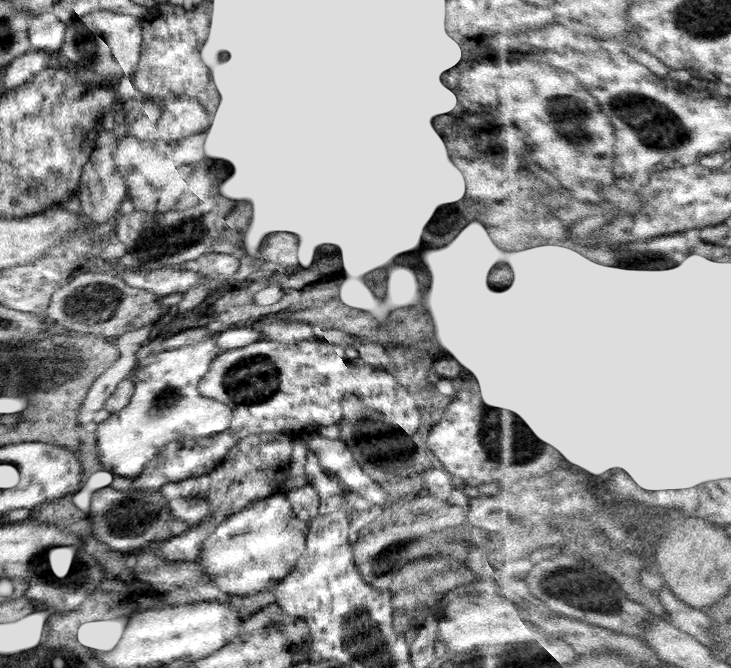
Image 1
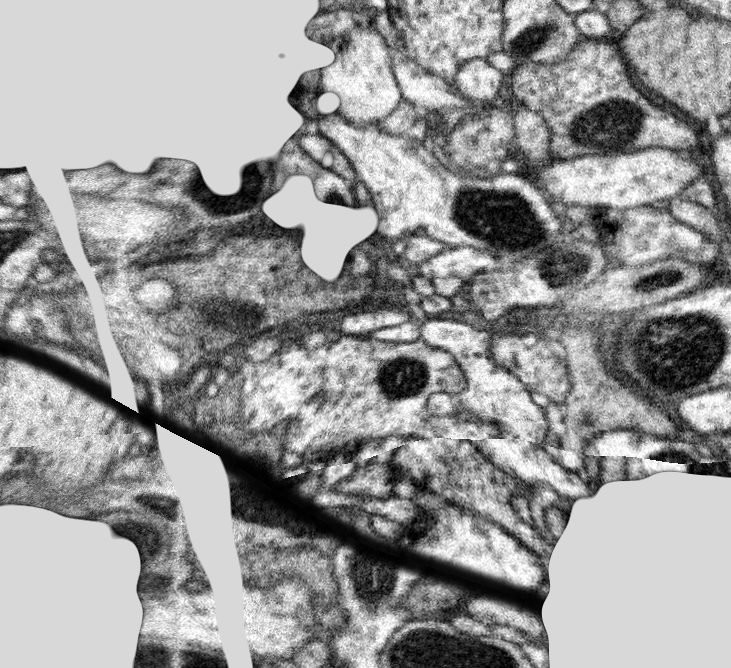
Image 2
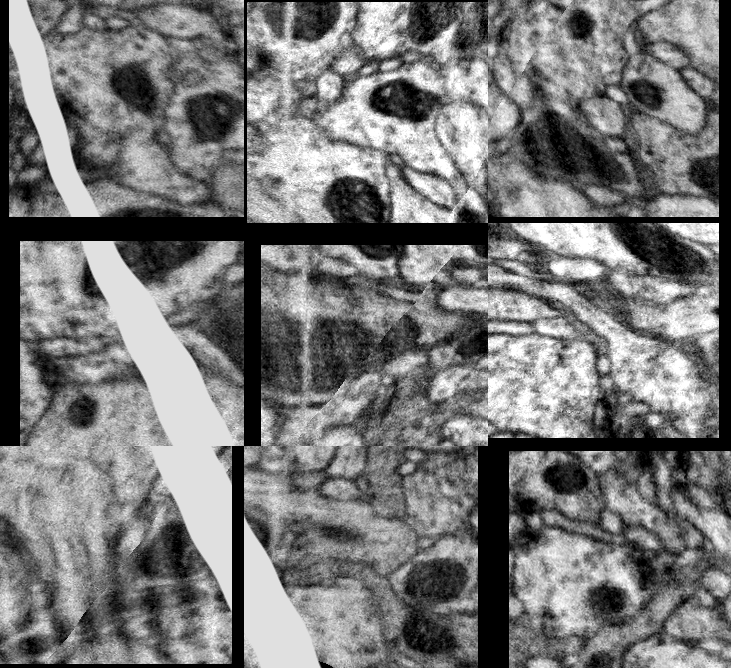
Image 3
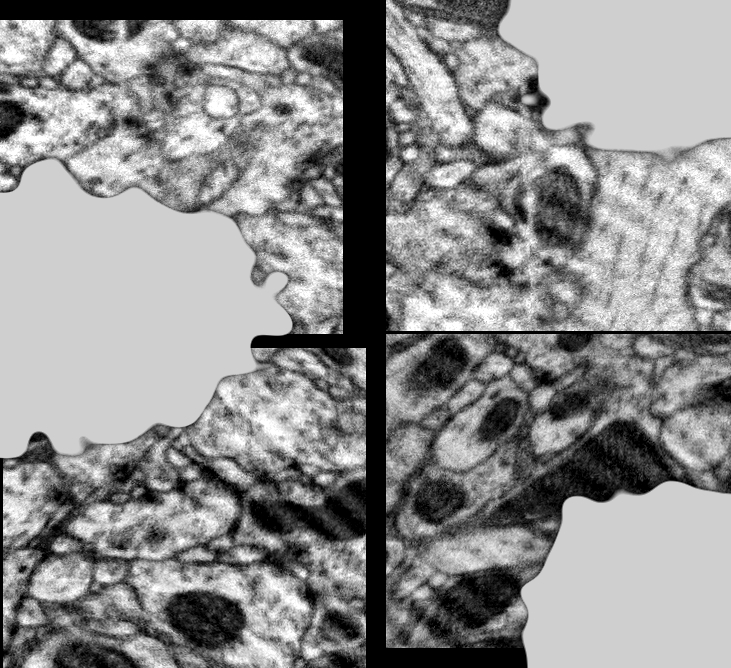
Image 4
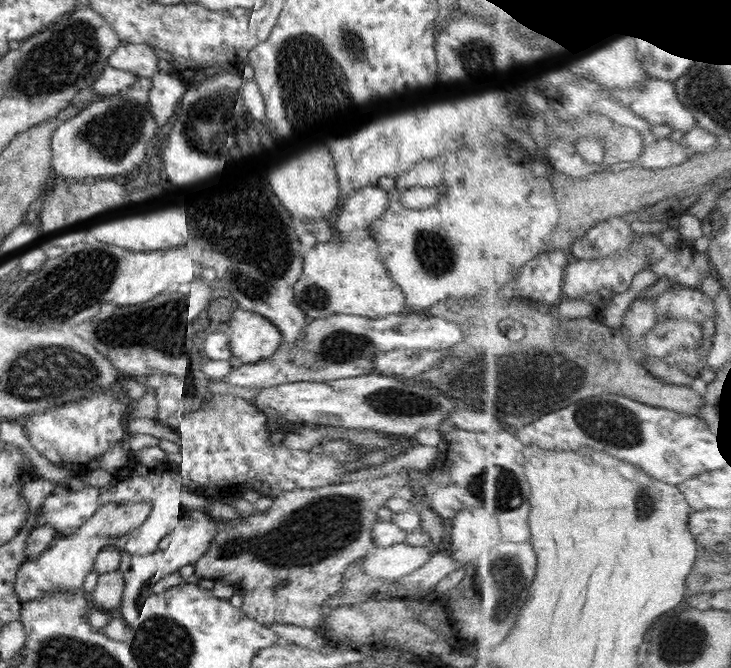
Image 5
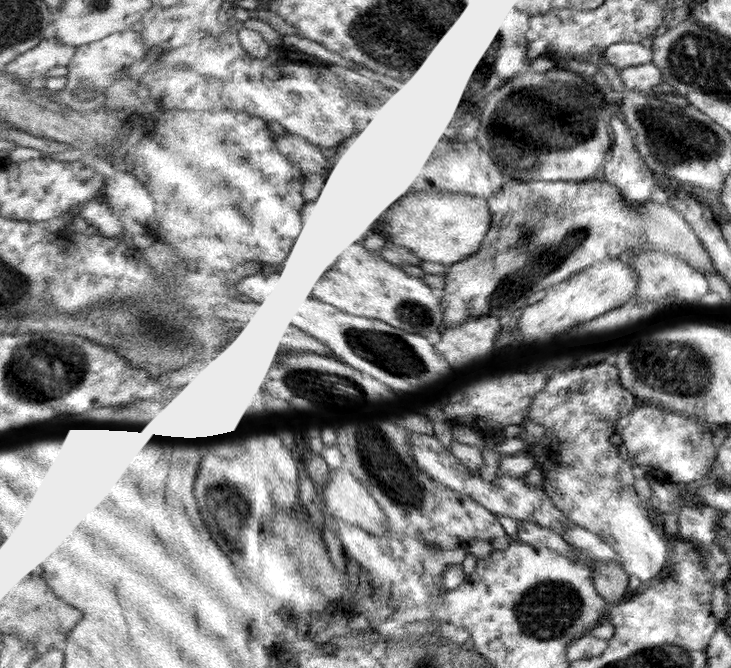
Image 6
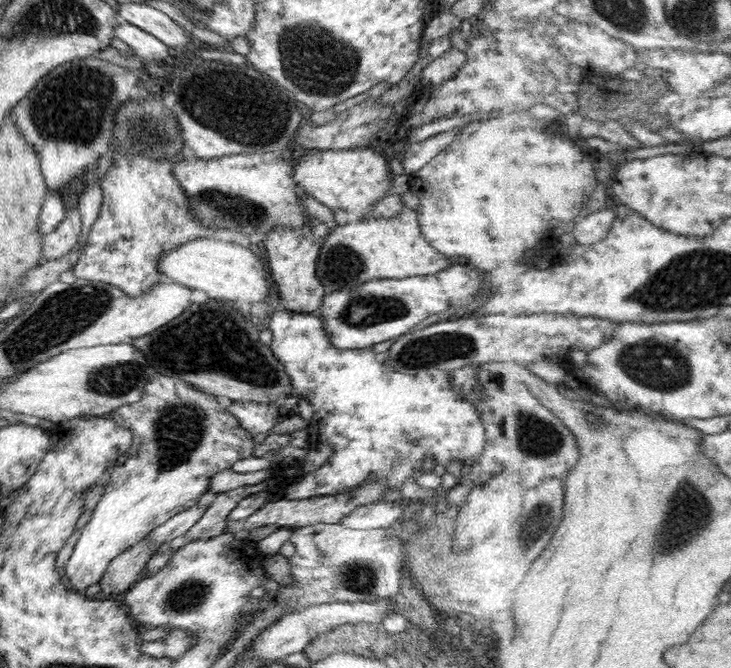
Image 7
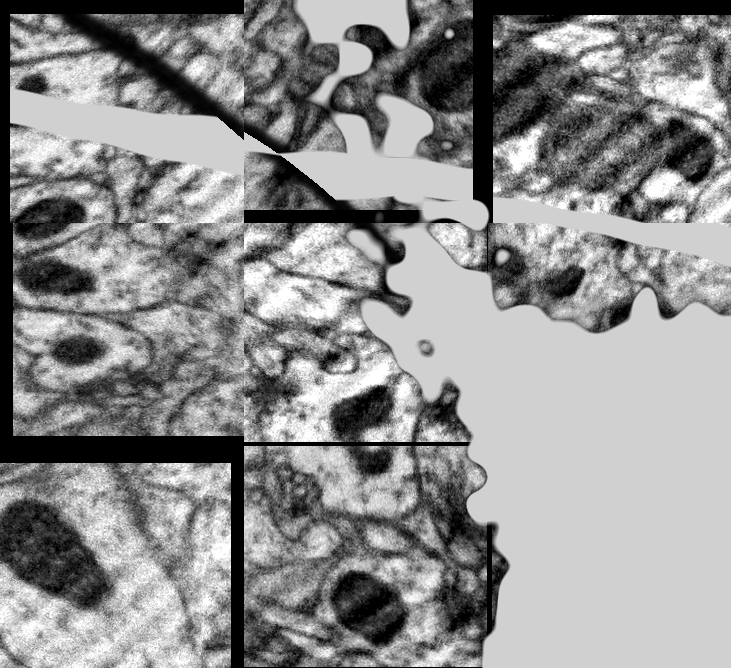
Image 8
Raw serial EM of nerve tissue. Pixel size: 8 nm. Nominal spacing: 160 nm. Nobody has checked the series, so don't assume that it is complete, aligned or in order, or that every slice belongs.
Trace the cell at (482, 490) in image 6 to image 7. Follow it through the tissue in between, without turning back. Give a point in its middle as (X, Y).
(381, 427)

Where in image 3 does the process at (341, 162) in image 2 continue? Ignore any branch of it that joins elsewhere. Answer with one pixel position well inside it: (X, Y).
(436, 189)

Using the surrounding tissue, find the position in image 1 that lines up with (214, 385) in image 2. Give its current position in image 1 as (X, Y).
(440, 390)

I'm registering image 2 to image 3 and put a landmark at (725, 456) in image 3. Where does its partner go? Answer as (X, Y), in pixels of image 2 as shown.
(574, 439)

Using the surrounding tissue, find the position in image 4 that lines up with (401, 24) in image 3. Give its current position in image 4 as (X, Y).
(3, 41)

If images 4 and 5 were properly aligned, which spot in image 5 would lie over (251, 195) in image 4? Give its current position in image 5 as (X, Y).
(618, 252)

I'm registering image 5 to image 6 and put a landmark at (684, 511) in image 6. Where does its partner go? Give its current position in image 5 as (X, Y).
(49, 505)

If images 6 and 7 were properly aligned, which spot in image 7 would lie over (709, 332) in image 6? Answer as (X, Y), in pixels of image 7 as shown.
(58, 352)

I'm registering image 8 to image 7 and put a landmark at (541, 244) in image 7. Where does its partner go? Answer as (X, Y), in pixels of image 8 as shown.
(195, 238)

